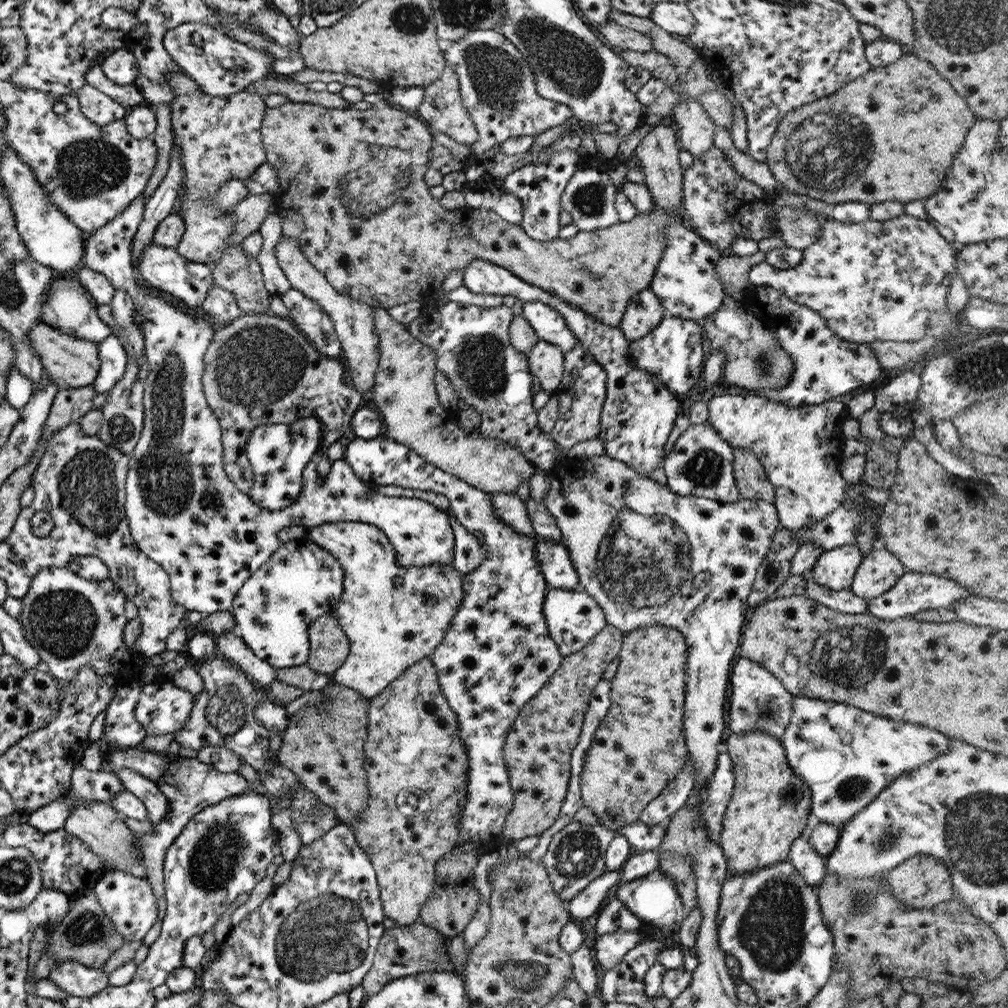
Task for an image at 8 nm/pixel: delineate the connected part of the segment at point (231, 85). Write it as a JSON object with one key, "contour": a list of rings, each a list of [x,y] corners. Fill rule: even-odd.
{"contour":[[[182,24],[164,34],[163,46],[172,60],[184,74],[206,95],[230,96],[244,91],[252,82],[272,75],[272,63],[276,59],[269,53],[256,50],[251,45],[241,44],[232,38],[226,38],[208,24]],[[199,34],[201,42],[192,44],[191,38]]]}

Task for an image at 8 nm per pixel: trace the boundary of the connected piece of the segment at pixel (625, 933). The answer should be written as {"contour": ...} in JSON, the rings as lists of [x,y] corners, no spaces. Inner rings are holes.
{"contour":[[[618,929],[612,934],[599,935],[596,944],[596,958],[603,970],[618,965],[624,955],[640,942],[641,936],[637,930]]]}

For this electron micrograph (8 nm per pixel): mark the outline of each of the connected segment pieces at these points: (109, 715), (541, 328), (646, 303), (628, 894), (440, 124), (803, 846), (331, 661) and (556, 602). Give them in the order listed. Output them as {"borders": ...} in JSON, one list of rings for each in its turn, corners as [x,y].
{"borders":[[[[136,680],[118,686],[114,698],[108,704],[102,737],[110,750],[137,747],[147,736],[146,729],[134,714],[140,691],[141,685]]],[[[524,301],[521,307],[521,315],[543,341],[559,346],[564,353],[578,343],[577,336],[554,307],[540,301]]],[[[645,289],[630,299],[619,327],[628,340],[638,340],[656,328],[665,316],[665,308],[656,294]]],[[[660,870],[645,874],[636,880],[619,884],[618,890],[613,894],[642,922],[654,924],[657,927],[665,929],[670,935],[674,934],[674,926],[678,930],[681,922],[688,915],[688,910],[682,904],[680,895],[672,879]]],[[[445,62],[444,71],[440,78],[424,89],[424,100],[417,108],[415,115],[430,129],[443,132],[461,146],[466,146],[468,149],[474,145],[478,141],[478,131],[467,108],[463,105],[456,72],[448,65],[448,62]]],[[[811,828],[804,830],[791,844],[789,856],[796,870],[802,875],[808,886],[816,889],[826,874],[826,858],[818,854],[809,841]]],[[[333,613],[324,614],[311,624],[306,662],[310,668],[330,675],[342,666],[350,650],[350,641],[338,626]]],[[[549,586],[543,602],[543,612],[549,635],[557,642],[563,657],[573,655],[607,626],[602,607],[586,591],[566,590]]]]}

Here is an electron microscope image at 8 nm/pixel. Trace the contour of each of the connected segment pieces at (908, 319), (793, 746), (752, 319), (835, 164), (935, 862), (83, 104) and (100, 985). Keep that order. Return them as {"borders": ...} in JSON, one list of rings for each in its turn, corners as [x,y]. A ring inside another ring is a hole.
{"borders":[[[[905,212],[900,216],[887,221],[868,219],[860,223],[843,223],[830,218],[823,221],[822,228],[818,240],[803,250],[802,262],[797,267],[788,270],[780,270],[770,266],[770,264],[764,261],[752,266],[749,272],[749,283],[751,285],[774,289],[778,291],[778,293],[786,295],[790,300],[815,310],[840,338],[849,340],[850,342],[857,342],[858,344],[876,342],[877,340],[880,342],[883,340],[892,342],[911,342],[911,340],[917,341],[924,337],[935,337],[946,341],[951,336],[965,336],[966,333],[972,333],[970,329],[967,329],[966,324],[959,319],[960,312],[958,312],[958,314],[950,314],[946,307],[946,304],[948,304],[946,298],[948,298],[948,295],[950,294],[950,285],[952,284],[955,274],[957,274],[956,248],[953,243],[948,242],[943,236],[940,236],[940,233],[936,228],[934,228],[934,226],[932,226],[926,219],[919,219],[915,216],[910,216]]],[[[807,696],[792,697],[792,714],[781,736],[788,765],[811,790],[813,821],[842,827],[892,781],[949,749],[951,738],[919,724],[894,722],[855,706]]],[[[727,294],[722,306],[719,306],[718,310],[715,310],[710,316],[698,320],[698,324],[703,326],[706,352],[712,354],[716,349],[722,349],[727,354],[723,376],[730,384],[745,389],[782,390],[792,380],[795,371],[792,357],[781,347],[773,330],[768,328],[761,318],[752,313],[744,303]]],[[[905,53],[896,62],[884,67],[872,67],[871,70],[861,78],[850,82],[844,88],[838,89],[830,96],[815,100],[814,102],[799,106],[790,111],[778,124],[775,136],[772,136],[770,147],[766,149],[766,164],[770,166],[771,173],[775,176],[778,184],[785,190],[803,194],[814,200],[824,200],[829,204],[840,204],[842,202],[868,202],[868,204],[884,201],[898,201],[903,204],[927,199],[943,186],[946,171],[951,162],[966,140],[968,129],[976,120],[975,114],[968,106],[966,99],[957,93],[950,81],[946,81],[932,67],[927,60],[919,56]]],[[[917,854],[907,858],[888,872],[885,879],[889,893],[909,907],[927,909],[954,898],[950,871],[941,860],[930,855]]],[[[88,84],[79,88],[75,95],[81,111],[96,124],[104,125],[114,120],[122,121],[127,115],[127,108]]],[[[76,961],[54,965],[48,979],[62,988],[69,997],[92,998],[108,988],[108,974],[102,969],[90,969]]]]}

